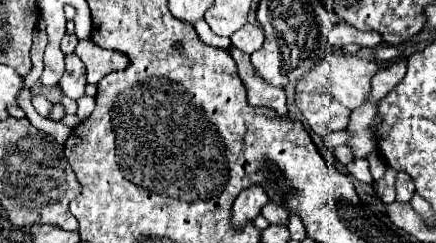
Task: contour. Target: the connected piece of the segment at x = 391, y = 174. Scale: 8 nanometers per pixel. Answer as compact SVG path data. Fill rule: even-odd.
M385 171L385 177L381 179L381 181L377 181L375 183L375 191L377 191L377 195L379 195L379 199L385 203L385 205L389 205L389 203L393 203L395 201L395 171Z

